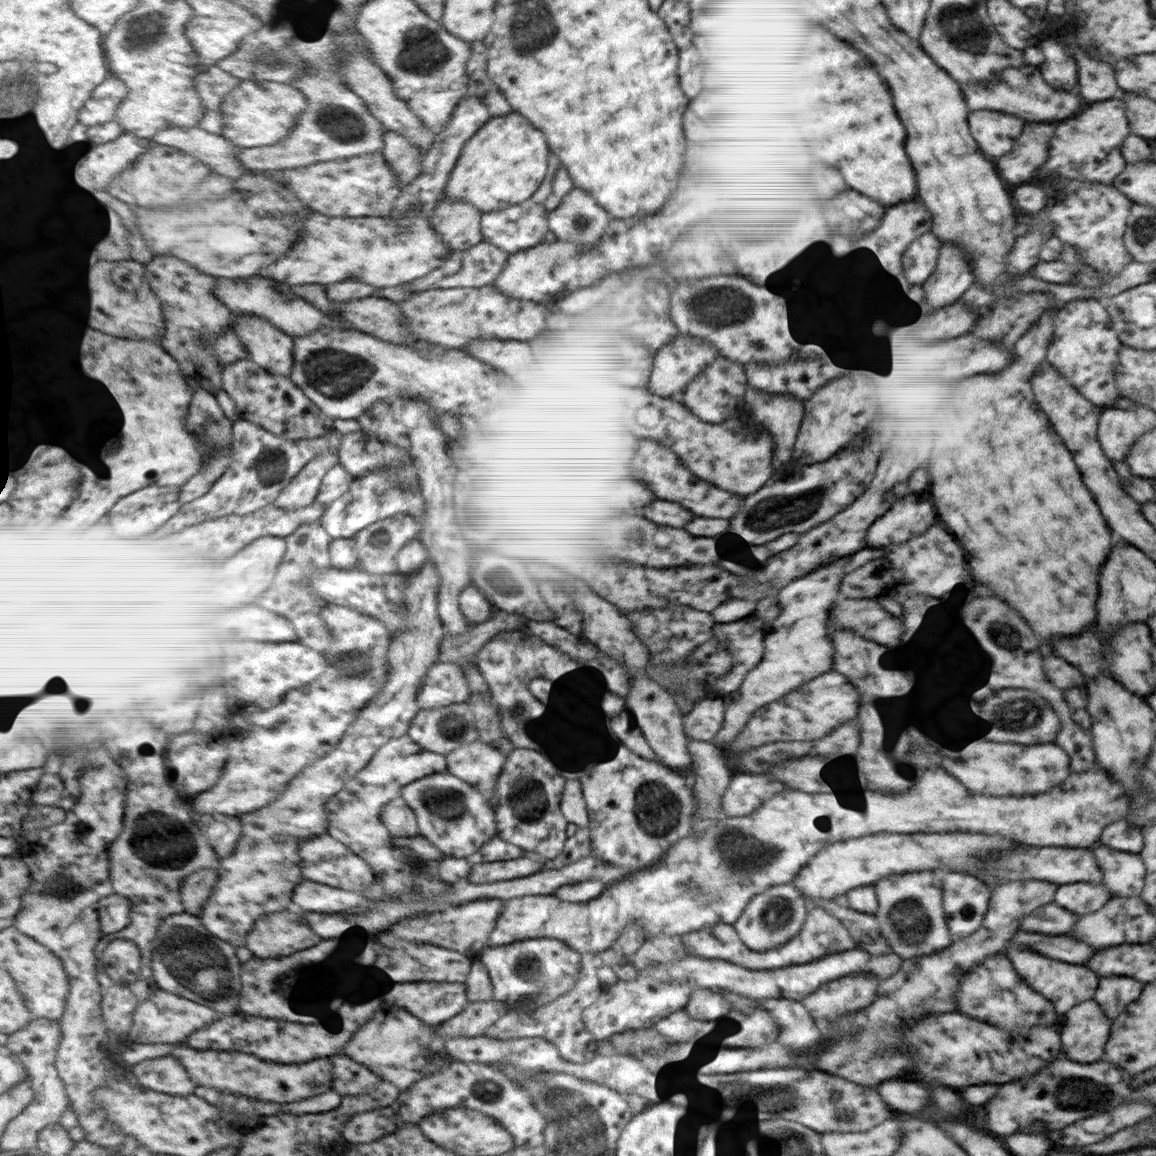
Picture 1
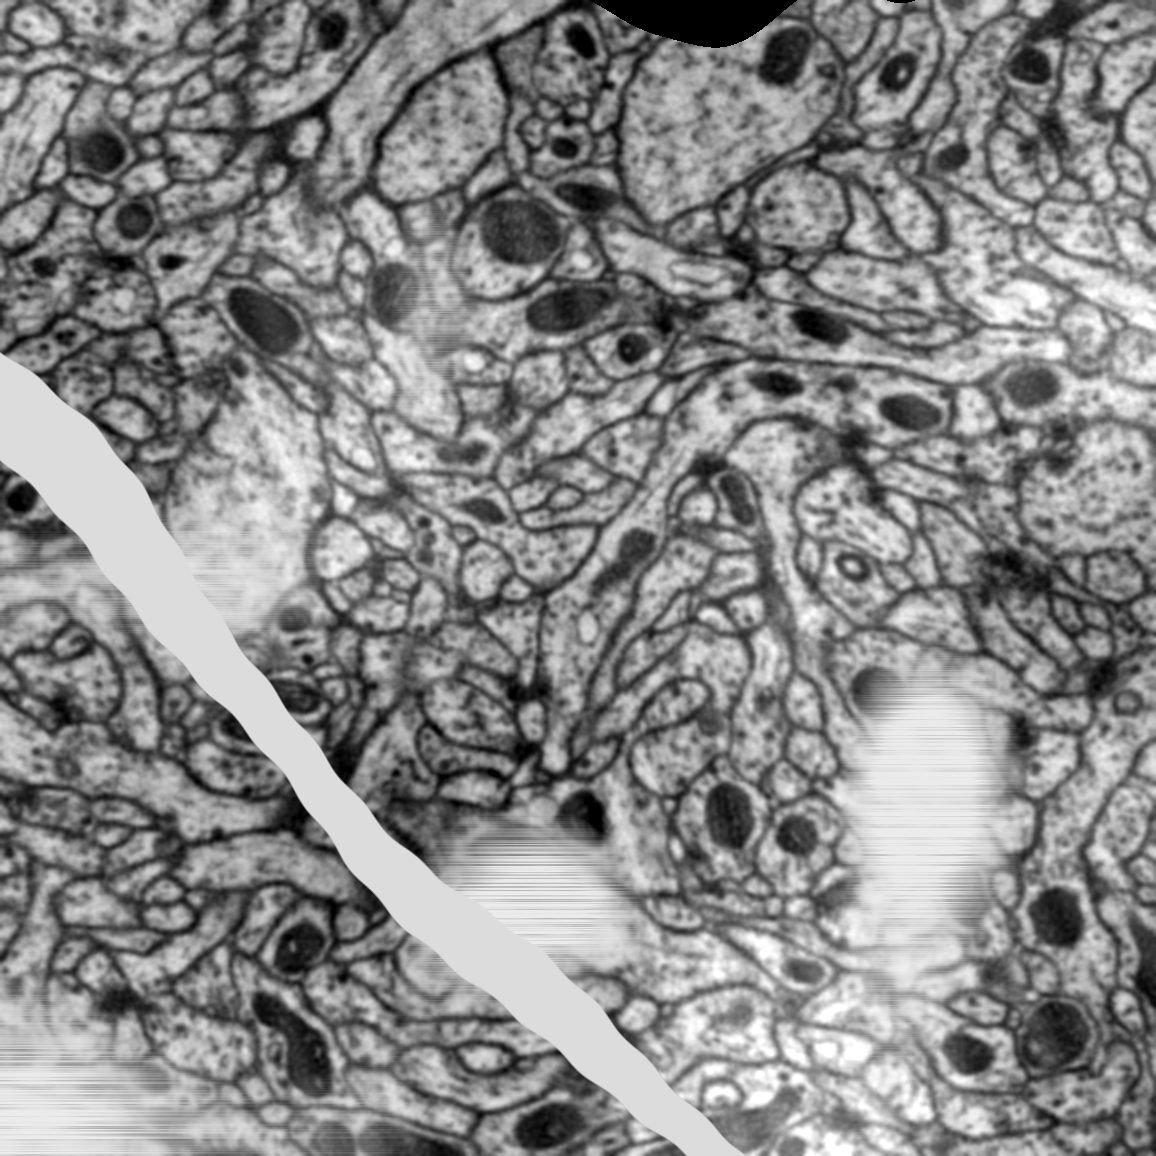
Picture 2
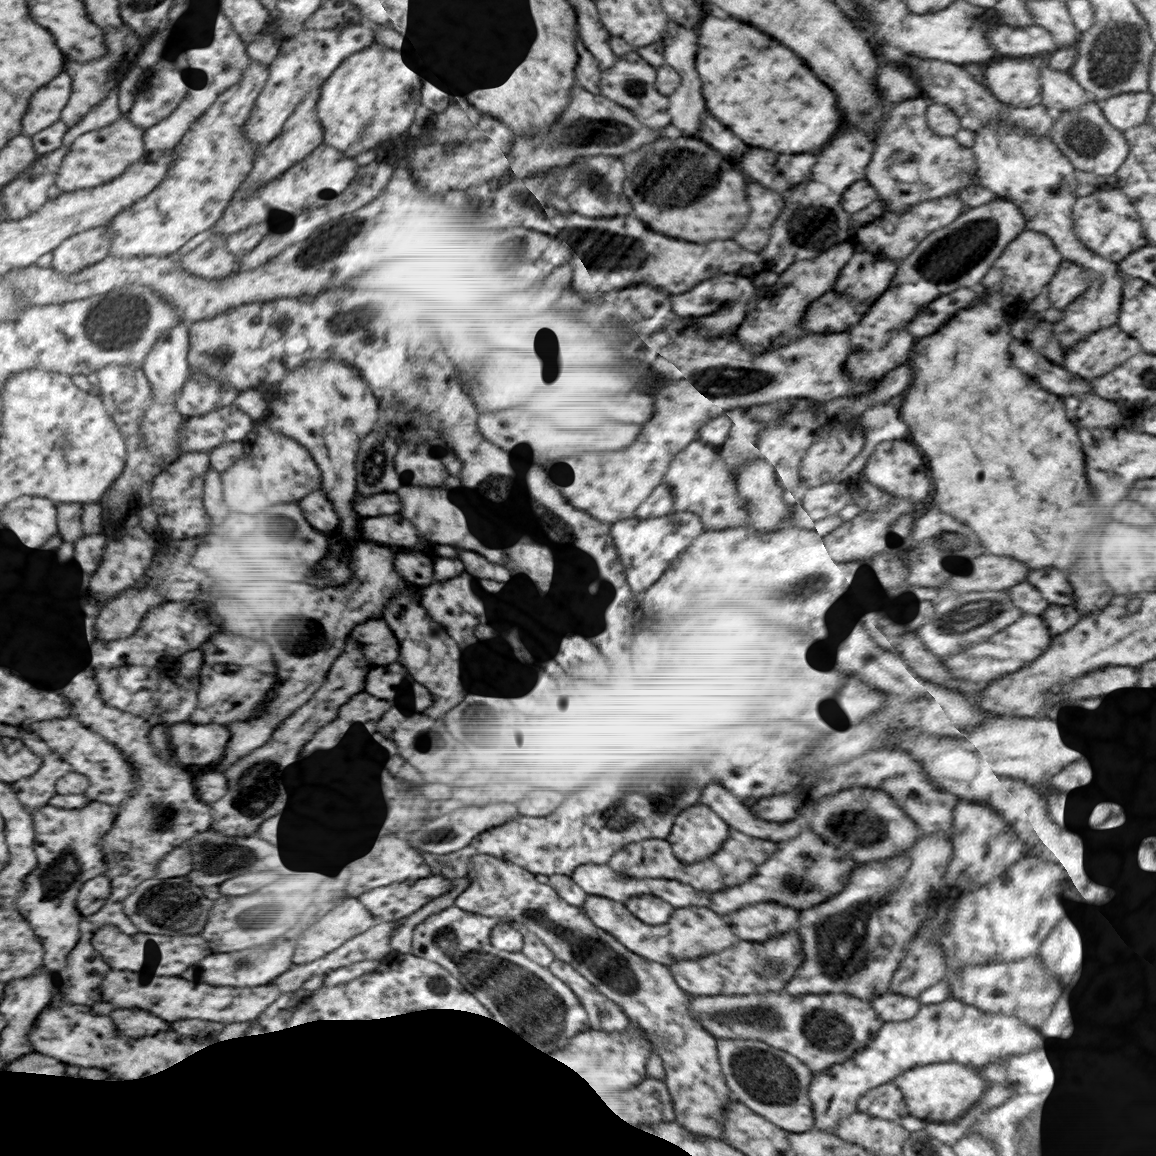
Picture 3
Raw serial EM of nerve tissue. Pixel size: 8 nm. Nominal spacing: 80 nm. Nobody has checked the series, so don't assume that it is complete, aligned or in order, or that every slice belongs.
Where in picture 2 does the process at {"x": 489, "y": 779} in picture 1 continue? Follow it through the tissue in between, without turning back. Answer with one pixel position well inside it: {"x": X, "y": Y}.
{"x": 786, "y": 782}

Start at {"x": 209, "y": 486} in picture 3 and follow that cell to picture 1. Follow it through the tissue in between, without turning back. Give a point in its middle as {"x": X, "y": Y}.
{"x": 307, "y": 548}

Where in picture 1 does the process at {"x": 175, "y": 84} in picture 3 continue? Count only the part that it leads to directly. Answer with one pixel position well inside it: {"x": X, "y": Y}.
{"x": 256, "y": 115}

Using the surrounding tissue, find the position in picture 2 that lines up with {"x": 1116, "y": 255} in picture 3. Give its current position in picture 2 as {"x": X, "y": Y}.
{"x": 113, "y": 323}

